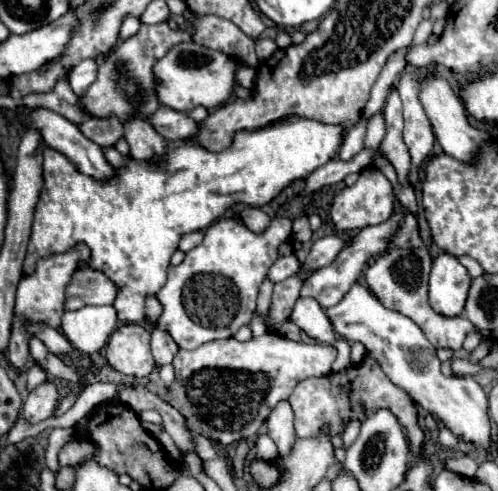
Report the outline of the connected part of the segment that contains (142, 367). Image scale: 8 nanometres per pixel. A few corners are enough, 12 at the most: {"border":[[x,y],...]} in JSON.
{"border":[[120,325],[106,359],[124,375],[148,377],[156,369],[150,331]]}

